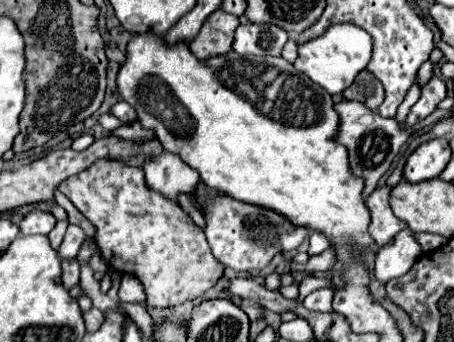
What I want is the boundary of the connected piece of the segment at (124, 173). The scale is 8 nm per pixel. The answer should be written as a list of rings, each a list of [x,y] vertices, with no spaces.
[[[96,161],[80,175],[68,177],[60,185],[60,191],[96,227],[94,239],[106,265],[120,275],[130,271],[136,279],[142,281],[148,307],[162,309],[192,301],[214,287],[216,281],[224,275],[224,265],[212,255],[204,231],[178,205],[174,205],[174,201],[166,199],[160,191],[150,189],[140,167],[132,167],[122,161]]]

